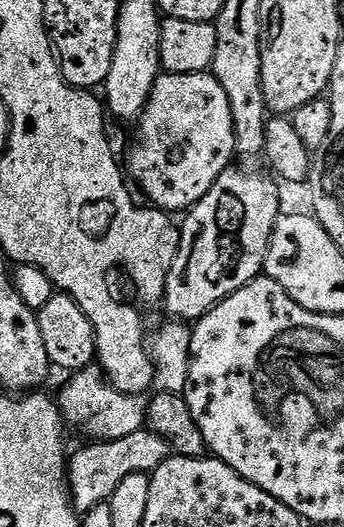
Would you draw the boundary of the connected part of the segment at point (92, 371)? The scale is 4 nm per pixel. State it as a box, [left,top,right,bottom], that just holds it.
[58,365,146,441]

